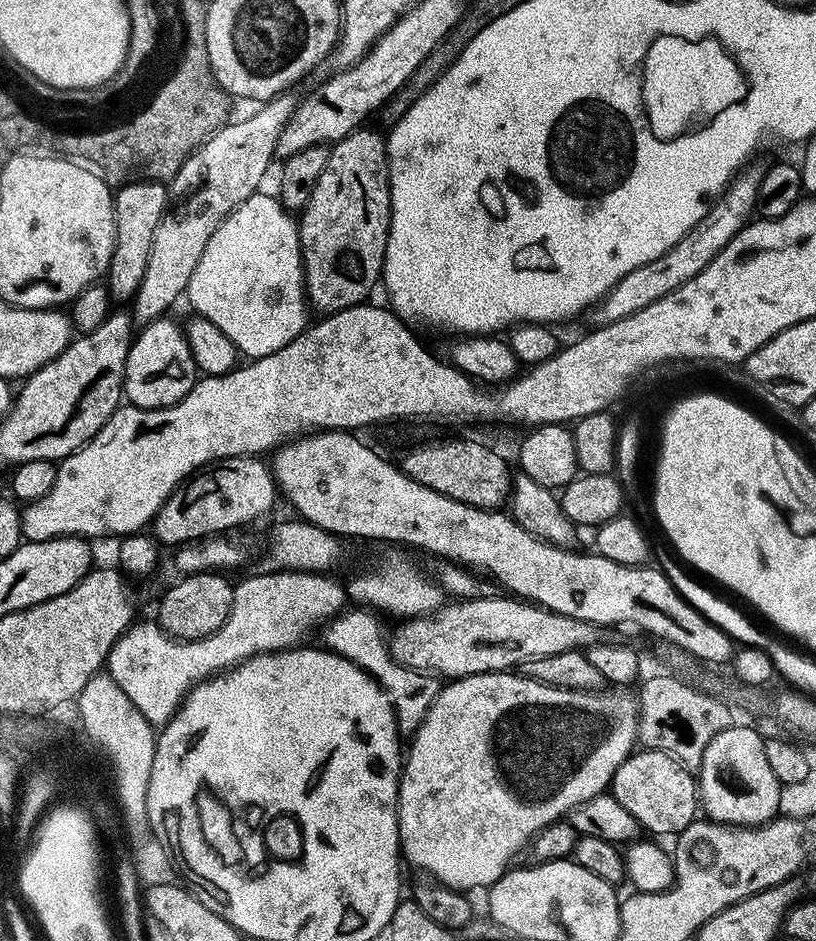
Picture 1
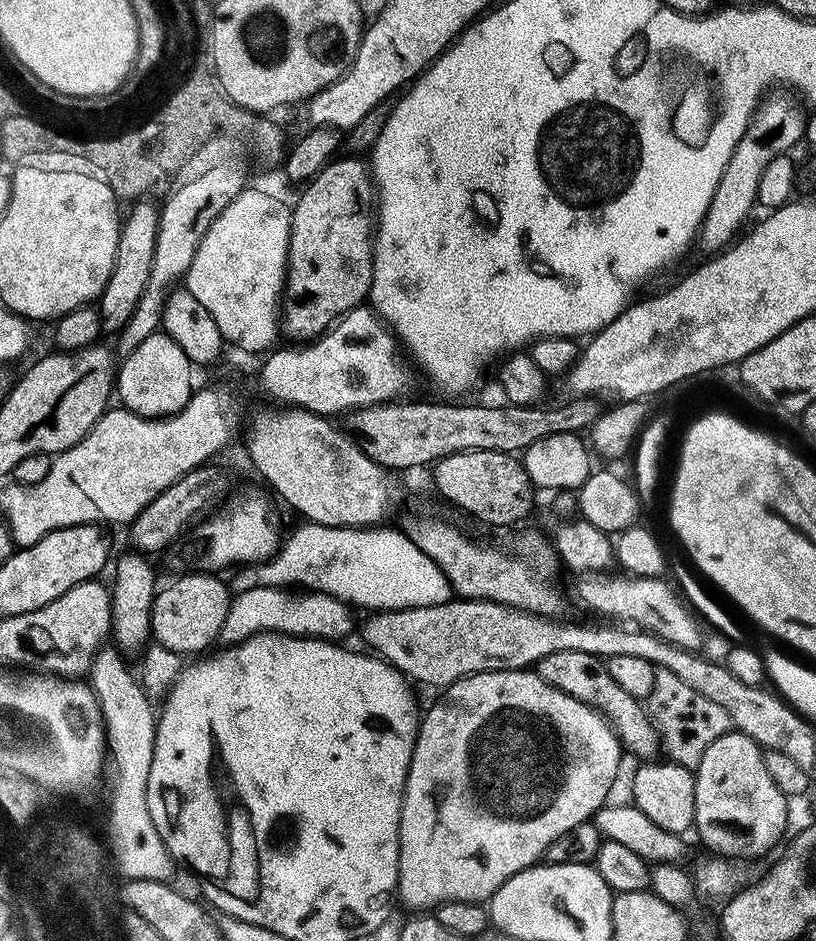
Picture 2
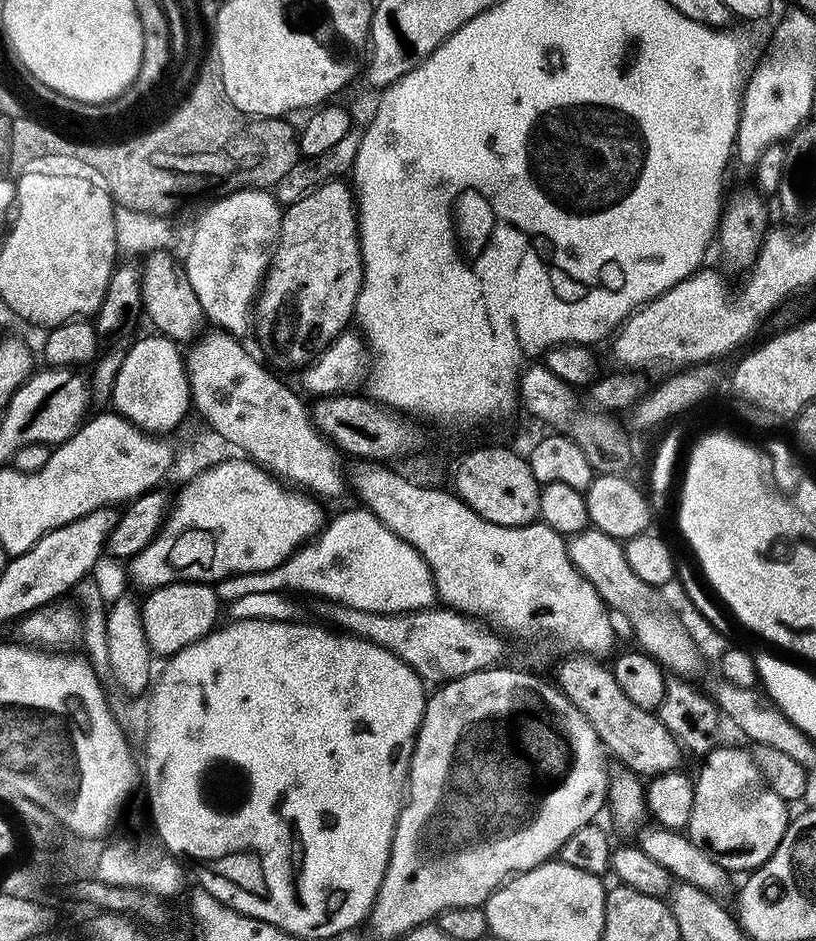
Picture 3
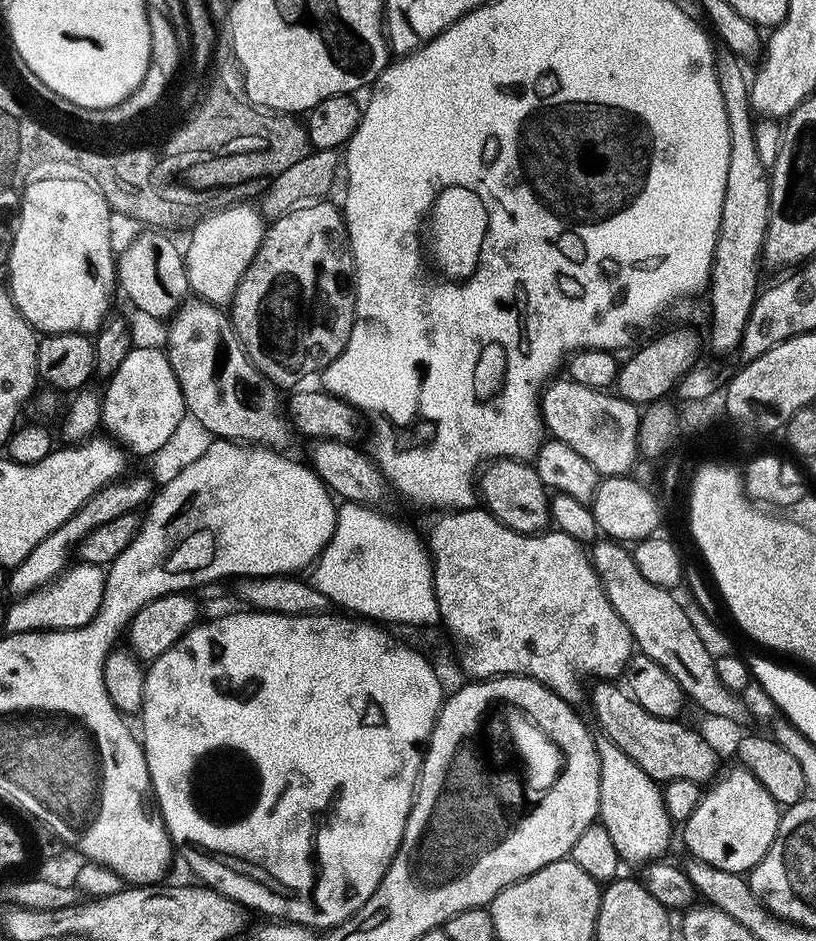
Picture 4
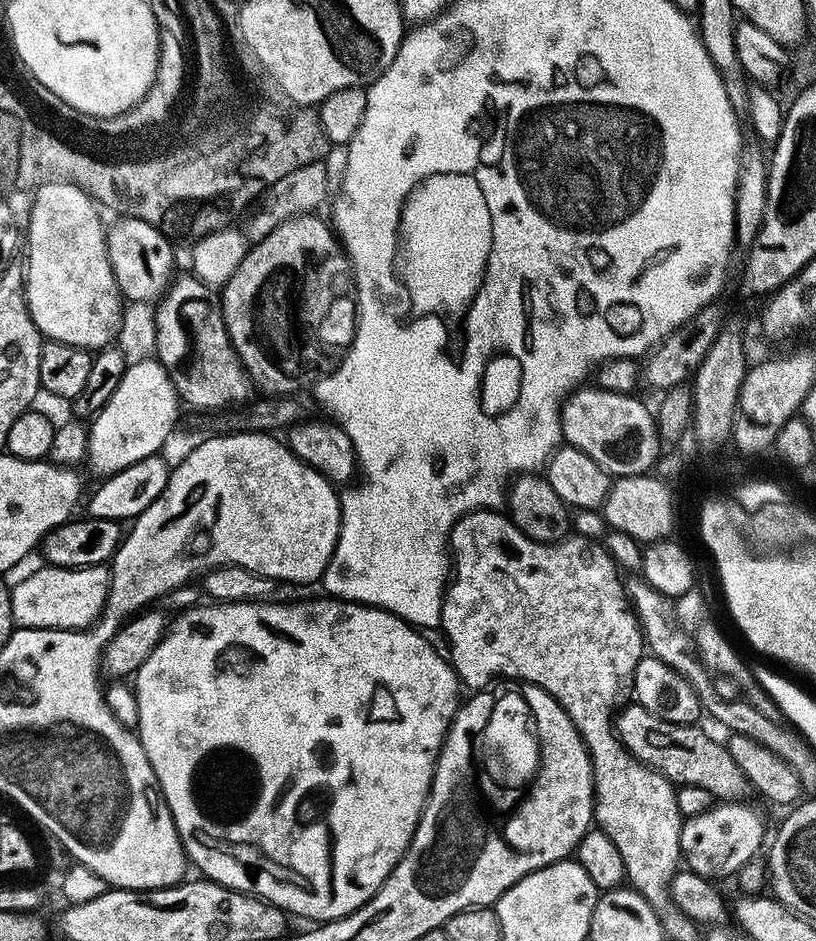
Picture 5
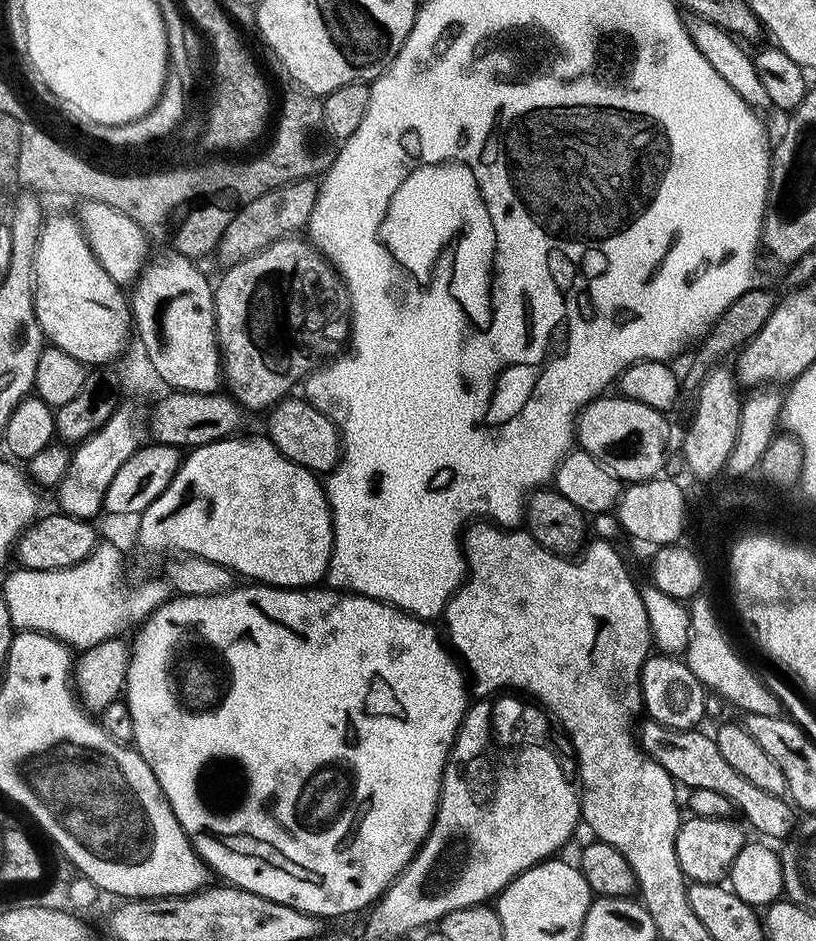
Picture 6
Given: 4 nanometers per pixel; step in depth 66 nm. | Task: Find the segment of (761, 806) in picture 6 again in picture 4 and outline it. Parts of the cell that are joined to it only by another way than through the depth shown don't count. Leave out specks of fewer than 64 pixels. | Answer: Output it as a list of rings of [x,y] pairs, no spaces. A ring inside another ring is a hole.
[[[596,682],[593,685],[593,688],[592,685],[590,688],[590,700],[592,696],[592,712],[596,715],[601,730],[604,731],[601,733],[607,740],[614,742],[614,746],[618,746],[618,750],[622,750],[622,754],[634,758],[634,762],[638,762],[638,766],[642,766],[642,770],[646,770],[649,778],[657,782],[689,780],[704,786],[717,775],[722,758],[710,748],[709,743],[702,739],[695,727],[687,728],[686,725],[679,724],[681,722],[679,719],[658,718],[654,714],[650,714],[650,710],[642,710],[642,706],[638,706],[638,702],[633,700],[621,685],[619,688],[616,682]]]

